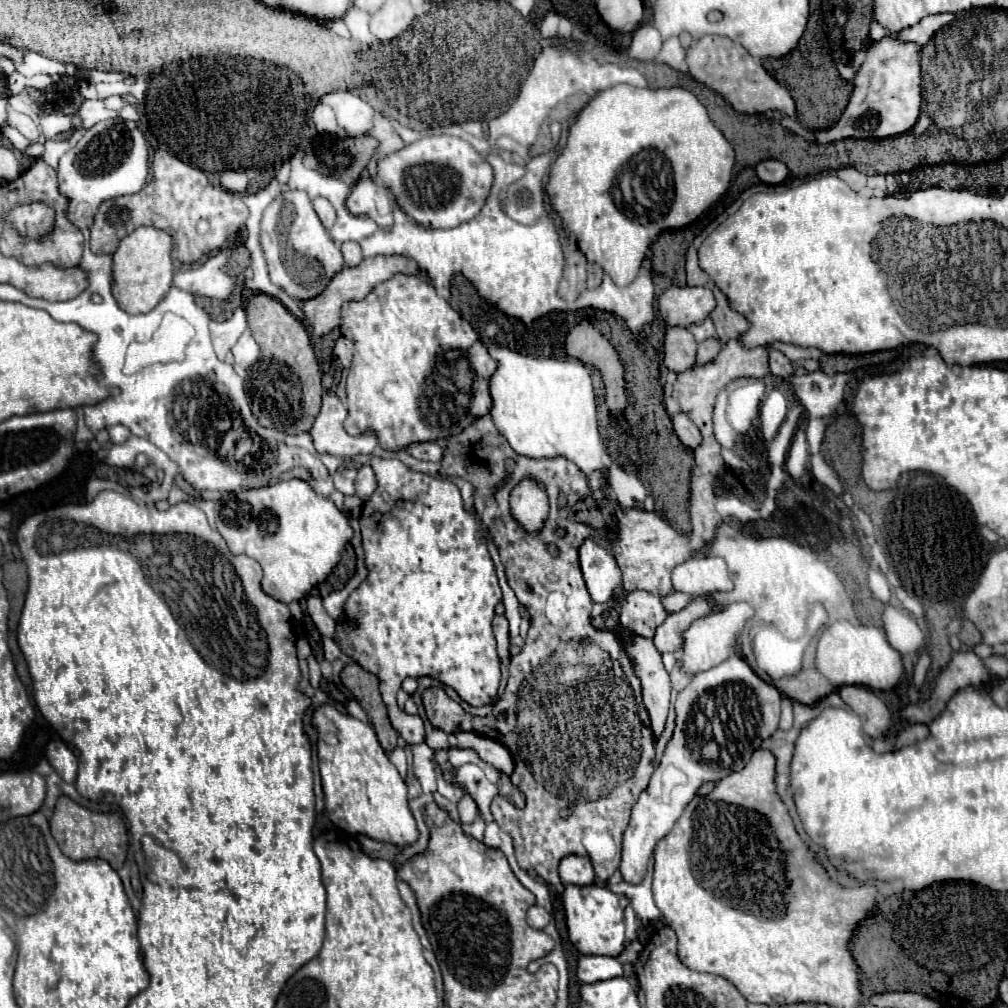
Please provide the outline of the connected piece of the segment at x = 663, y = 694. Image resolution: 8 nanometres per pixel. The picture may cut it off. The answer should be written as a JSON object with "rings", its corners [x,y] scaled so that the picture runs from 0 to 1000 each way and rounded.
{"rings":[[[628,630],[626,634],[616,634],[616,640],[630,658],[630,668],[634,670],[638,682],[638,697],[646,711],[646,723],[650,735],[654,735],[660,723],[664,697],[666,697],[664,668],[660,666],[656,648],[650,644],[646,634],[634,634],[632,630]]]}

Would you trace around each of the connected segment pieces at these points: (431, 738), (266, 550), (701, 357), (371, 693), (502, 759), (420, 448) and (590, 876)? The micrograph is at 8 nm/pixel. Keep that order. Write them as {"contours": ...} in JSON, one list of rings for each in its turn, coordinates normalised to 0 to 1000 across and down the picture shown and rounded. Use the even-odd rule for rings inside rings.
{"contours":[[[[416,697],[416,711],[418,711],[420,717],[422,717],[422,727],[424,727],[424,729],[422,729],[422,737],[424,737],[428,743],[443,743],[443,727],[428,721],[428,717],[426,717],[426,713],[424,713],[418,697]]],[[[289,473],[265,483],[221,491],[215,511],[215,525],[231,549],[247,551],[261,563],[259,584],[279,598],[297,596],[307,590],[307,586],[314,578],[320,578],[322,572],[330,566],[330,563],[336,559],[338,547],[350,533],[346,513],[338,505],[334,505],[326,493],[314,489],[299,473]]],[[[701,336],[697,340],[691,342],[691,356],[689,356],[689,362],[699,362],[703,360],[715,346],[715,340],[711,336]]],[[[346,658],[340,666],[338,666],[338,676],[340,680],[352,689],[354,697],[360,701],[360,705],[364,707],[366,715],[370,717],[370,723],[376,731],[378,741],[388,747],[394,739],[394,725],[386,719],[386,711],[384,711],[384,703],[378,695],[376,689],[376,676],[372,670],[360,666],[354,658]]],[[[451,727],[453,733],[453,741],[455,743],[469,743],[481,757],[489,759],[493,765],[507,769],[511,763],[511,755],[505,747],[503,741],[499,741],[497,737],[483,733],[483,731],[475,731],[469,727]]],[[[408,439],[400,447],[418,457],[436,457],[439,453],[439,443],[434,439]]],[[[563,848],[555,856],[555,872],[559,878],[586,878],[590,874],[588,858],[582,850],[574,848]]]]}

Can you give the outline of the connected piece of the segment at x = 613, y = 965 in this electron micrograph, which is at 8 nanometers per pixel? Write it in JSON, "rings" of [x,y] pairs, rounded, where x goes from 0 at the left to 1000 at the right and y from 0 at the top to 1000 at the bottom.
{"rings":[[[576,947],[572,959],[572,971],[576,975],[592,975],[602,973],[618,967],[618,959],[610,949],[590,949],[590,947]]]}

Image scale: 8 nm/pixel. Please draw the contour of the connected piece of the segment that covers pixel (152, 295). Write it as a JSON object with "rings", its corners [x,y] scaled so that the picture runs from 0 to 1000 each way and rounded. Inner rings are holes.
{"rings":[[[138,225],[130,233],[122,235],[112,249],[112,293],[118,305],[126,311],[150,309],[162,293],[170,287],[172,263],[170,263],[172,237],[154,225]]]}

